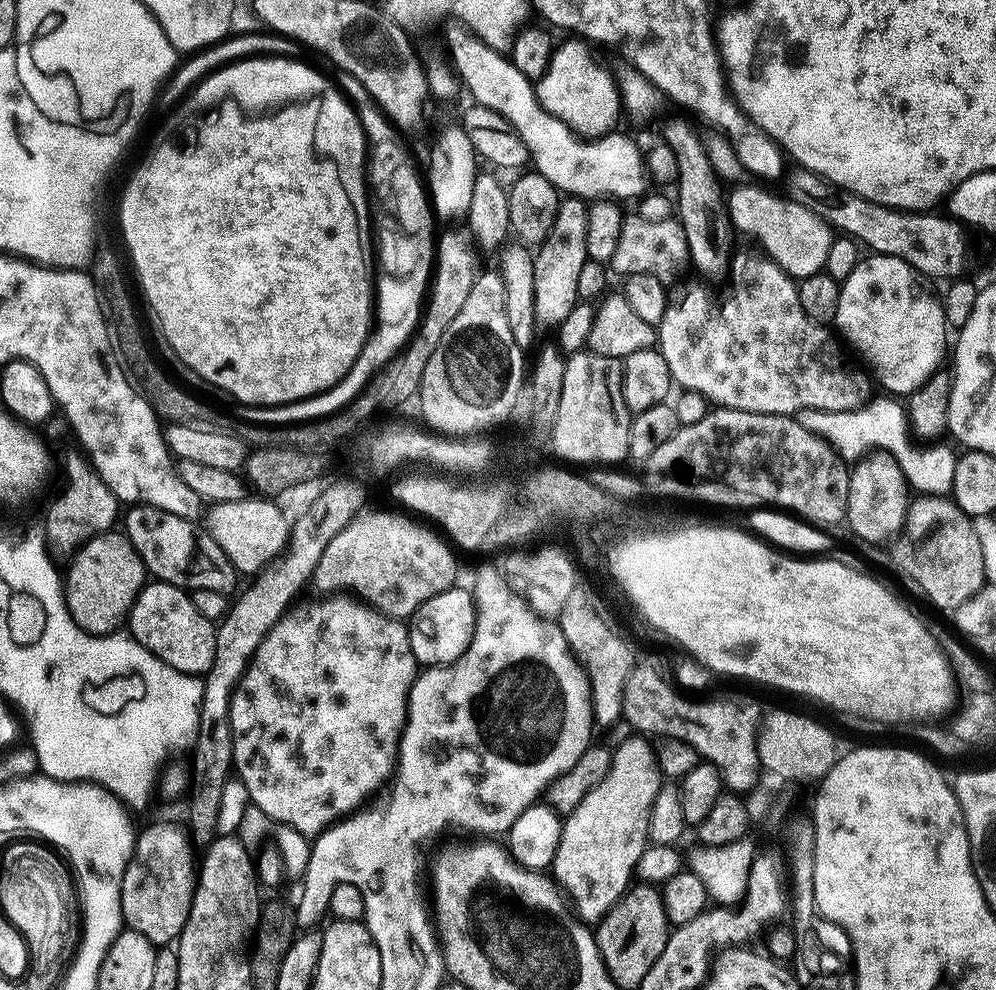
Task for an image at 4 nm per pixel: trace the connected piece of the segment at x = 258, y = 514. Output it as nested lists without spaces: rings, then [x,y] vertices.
[[[245,498],[234,504],[214,504],[206,512],[206,520],[208,516],[206,530],[214,538],[214,542],[218,542],[218,546],[222,546],[226,558],[230,558],[230,562],[235,566],[237,573],[240,574],[244,574],[244,572],[252,572],[251,574],[263,572],[288,547],[288,534],[290,531],[289,517],[284,517],[283,510],[271,499],[255,499]]]

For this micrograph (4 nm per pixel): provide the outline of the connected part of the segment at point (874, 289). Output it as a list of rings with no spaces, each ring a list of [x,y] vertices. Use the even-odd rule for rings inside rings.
[[[868,254],[854,266],[854,270],[841,283],[838,310],[834,321],[840,327],[839,335],[852,343],[852,348],[869,364],[871,375],[885,393],[904,398],[918,386],[922,386],[941,367],[944,356],[944,332],[946,325],[941,301],[925,283],[919,272],[915,272],[902,258]]]

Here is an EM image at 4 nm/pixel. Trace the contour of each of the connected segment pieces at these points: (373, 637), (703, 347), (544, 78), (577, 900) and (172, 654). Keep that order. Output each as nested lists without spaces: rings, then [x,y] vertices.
[[[324,598],[321,604],[314,605],[305,614],[304,620],[291,620],[291,618],[279,620],[262,638],[258,650],[248,663],[248,669],[244,672],[242,687],[237,686],[230,702],[230,726],[234,738],[232,763],[235,775],[246,786],[249,801],[255,807],[261,808],[268,815],[269,821],[276,823],[277,820],[277,825],[292,828],[309,838],[319,836],[331,824],[359,809],[365,803],[363,800],[384,779],[385,783],[393,775],[398,763],[400,733],[406,719],[408,691],[418,675],[418,665],[410,650],[408,625],[403,619],[385,616],[383,612],[378,612],[354,598],[336,599],[340,598]]]
[[[733,251],[731,253],[732,281],[728,284],[728,293],[721,300],[704,284],[684,284],[681,288],[673,287],[671,289],[668,297],[668,309],[666,314],[662,314],[662,322],[658,326],[658,351],[662,354],[662,358],[666,358],[666,366],[672,375],[673,385],[679,386],[685,392],[702,394],[712,406],[733,408],[743,412],[757,412],[758,414],[774,414],[775,416],[792,416],[807,408],[823,412],[849,412],[867,404],[873,395],[873,381],[870,379],[869,373],[851,368],[847,358],[844,357],[843,350],[840,349],[841,341],[835,335],[832,337],[825,325],[814,322],[814,318],[810,318],[806,314],[806,310],[802,310],[802,302],[798,302],[797,281],[787,276],[768,256],[759,251],[756,252]]]
[[[568,38],[555,45],[552,50],[552,57],[546,66],[544,73],[539,80],[535,81],[536,101],[542,108],[545,108],[554,118],[566,122],[566,126],[572,129],[581,138],[595,138],[606,136],[617,127],[616,119],[622,113],[622,97],[618,87],[618,80],[615,75],[611,76],[606,69],[600,65],[600,60],[595,56],[593,45],[583,38]]]
[[[632,734],[629,740],[622,741],[618,746],[615,745],[612,766],[606,778],[602,778],[602,782],[598,782],[598,786],[594,786],[594,790],[590,790],[586,798],[582,798],[579,806],[573,812],[567,813],[563,821],[561,840],[558,842],[550,872],[562,889],[563,895],[570,901],[571,911],[588,926],[599,925],[604,915],[628,891],[634,880],[636,864],[650,843],[648,823],[654,798],[662,786],[662,775],[656,764],[653,747],[647,742],[649,743],[643,735]]]
[[[145,583],[128,612],[126,628],[132,639],[178,671],[203,677],[214,662],[216,624],[202,618],[191,595],[173,584]]]

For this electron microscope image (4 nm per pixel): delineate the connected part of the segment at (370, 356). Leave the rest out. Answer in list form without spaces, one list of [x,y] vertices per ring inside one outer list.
[[[426,260],[418,264],[412,276],[390,278],[390,274],[381,271],[374,280],[374,327],[368,333],[368,340],[362,346],[354,366],[326,392],[318,396],[310,396],[307,400],[296,400],[292,404],[278,404],[275,406],[240,406],[234,412],[235,419],[244,424],[257,426],[289,426],[299,425],[301,422],[319,420],[351,404],[357,395],[364,391],[369,380],[412,340],[421,321],[422,305],[426,300],[426,293],[430,288],[430,277],[434,272],[434,260]]]

